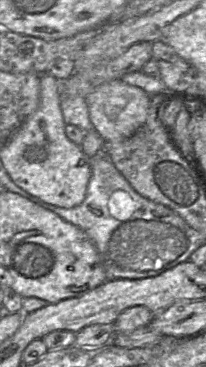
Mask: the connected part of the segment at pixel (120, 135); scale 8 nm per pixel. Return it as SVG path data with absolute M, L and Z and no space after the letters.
M122 79L112 80L96 87L85 97L93 128L106 143L121 142L134 135L146 122L151 107L151 96L143 89L126 84Z

